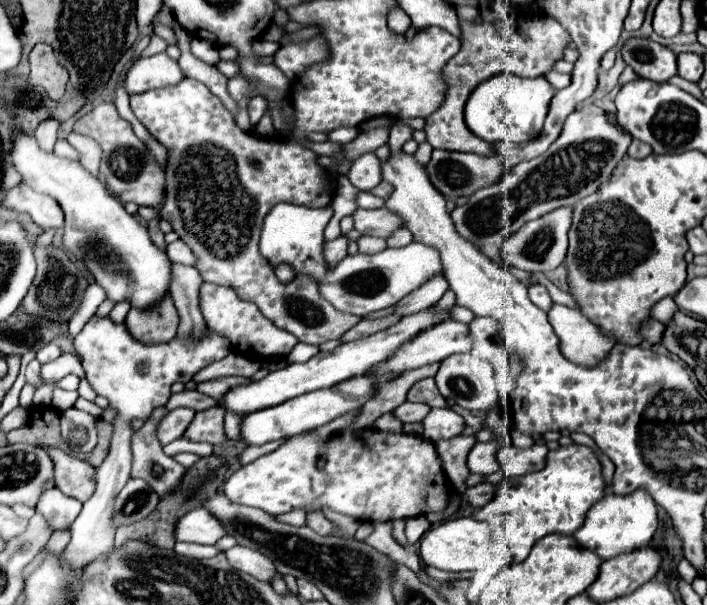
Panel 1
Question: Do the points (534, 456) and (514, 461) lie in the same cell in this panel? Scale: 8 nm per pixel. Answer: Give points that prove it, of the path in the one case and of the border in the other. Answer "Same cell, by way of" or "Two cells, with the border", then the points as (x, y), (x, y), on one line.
Same cell, by way of (524, 459)

